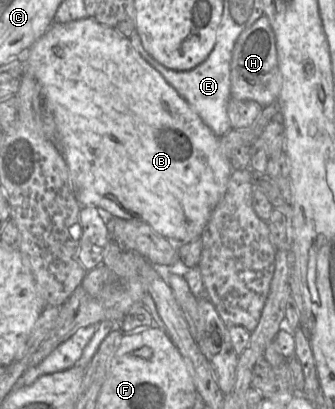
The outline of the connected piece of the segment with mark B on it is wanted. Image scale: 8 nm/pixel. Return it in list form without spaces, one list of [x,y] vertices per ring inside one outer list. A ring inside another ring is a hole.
[[[92,18],[67,23],[54,23],[23,55],[25,69],[30,69],[41,86],[42,105],[51,114],[60,142],[60,153],[69,169],[71,188],[80,206],[104,209],[112,216],[126,220],[138,220],[148,224],[157,234],[173,243],[185,243],[201,236],[208,218],[223,197],[233,171],[217,137],[192,109],[187,101],[151,67],[133,48],[128,37],[115,29],[102,25]]]

